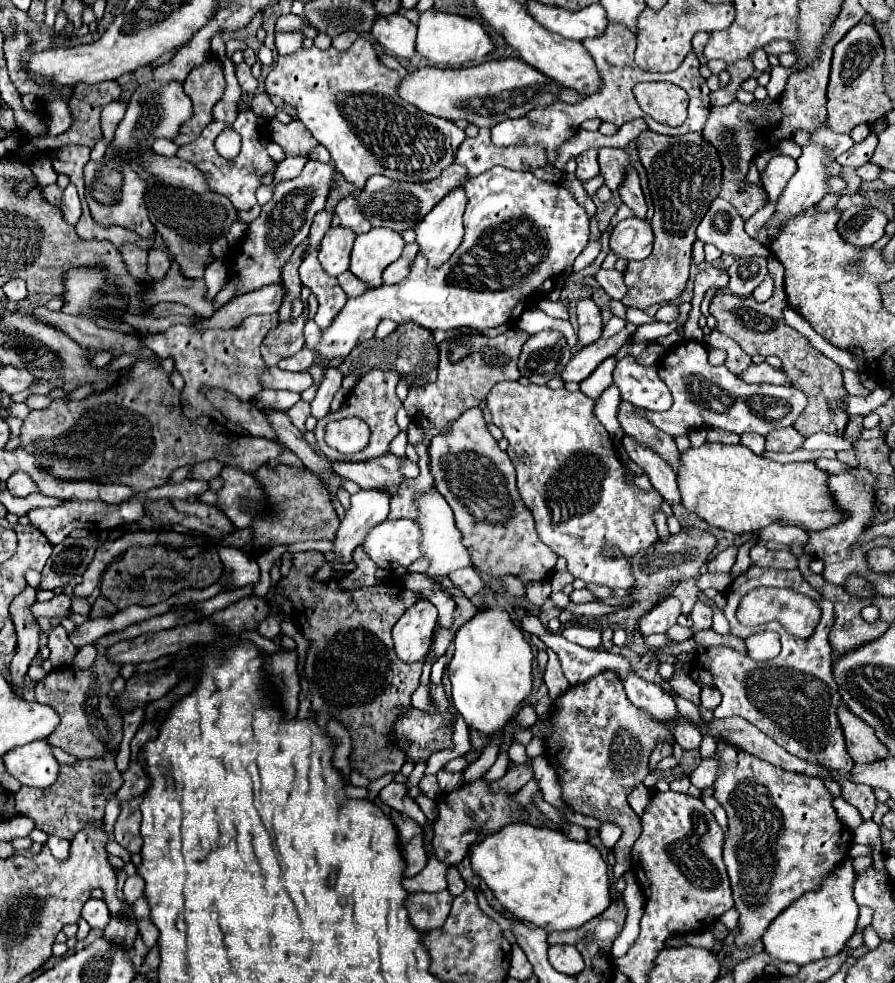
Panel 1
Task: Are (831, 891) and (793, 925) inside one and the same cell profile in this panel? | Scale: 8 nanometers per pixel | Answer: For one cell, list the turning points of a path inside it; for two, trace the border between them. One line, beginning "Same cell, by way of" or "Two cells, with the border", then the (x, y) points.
Same cell, by way of (812, 922)

